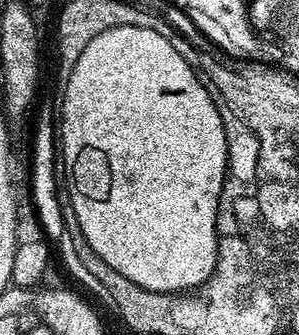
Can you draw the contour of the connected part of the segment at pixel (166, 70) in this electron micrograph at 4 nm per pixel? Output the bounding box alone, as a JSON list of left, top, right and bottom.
[57,26,229,293]

